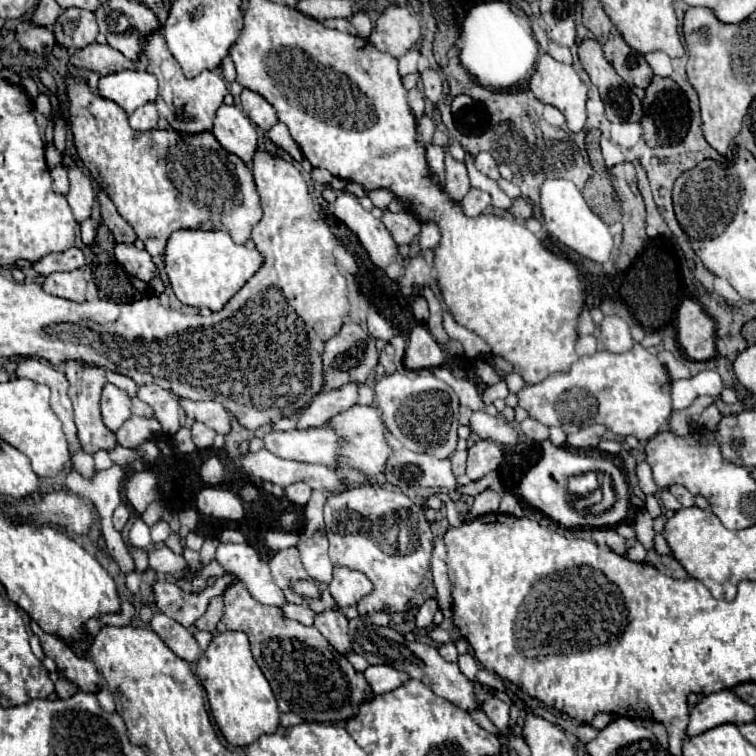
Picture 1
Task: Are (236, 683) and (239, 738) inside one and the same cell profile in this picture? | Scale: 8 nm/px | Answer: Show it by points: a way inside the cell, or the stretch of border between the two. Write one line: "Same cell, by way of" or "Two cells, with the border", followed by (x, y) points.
Same cell, by way of (240, 717)

